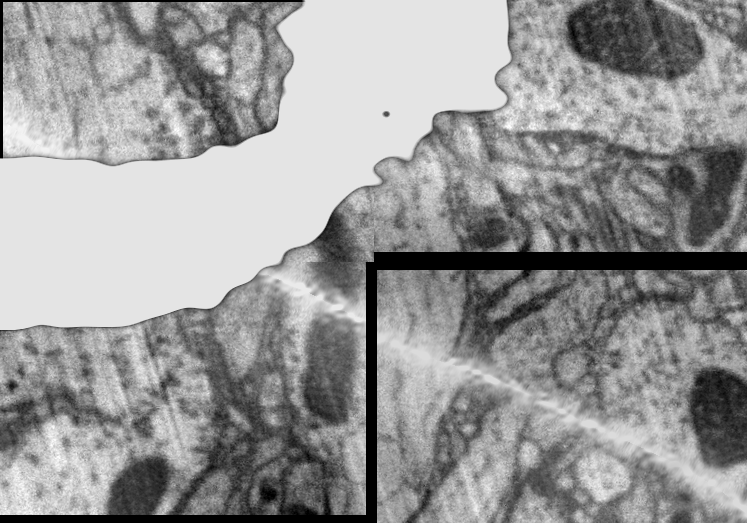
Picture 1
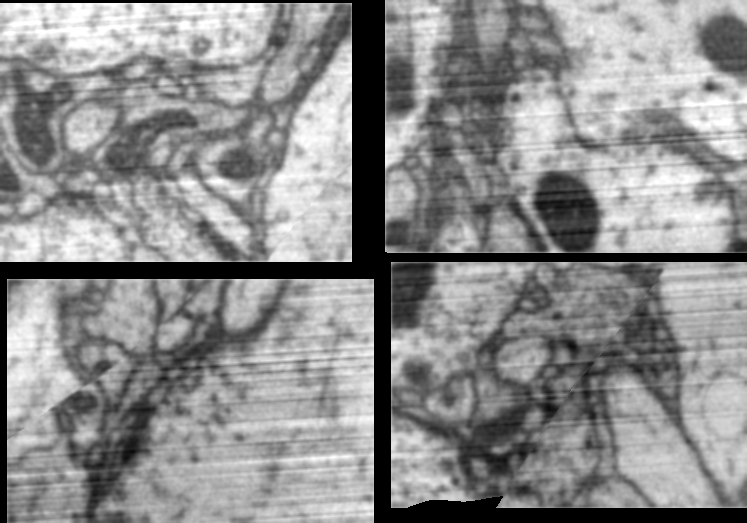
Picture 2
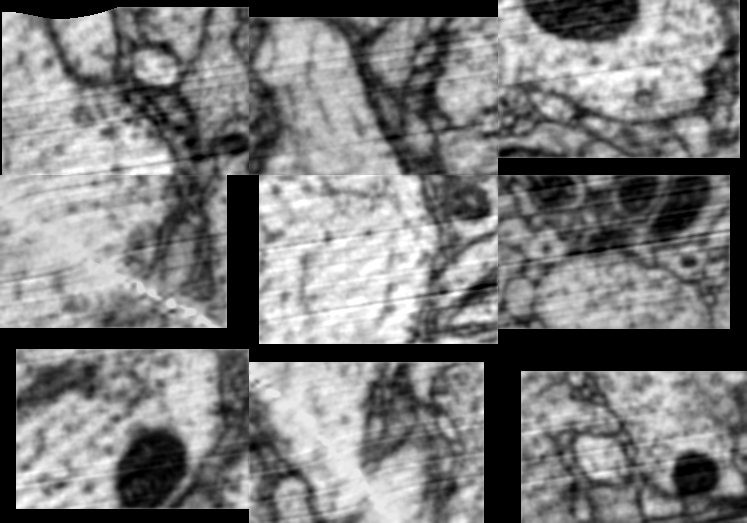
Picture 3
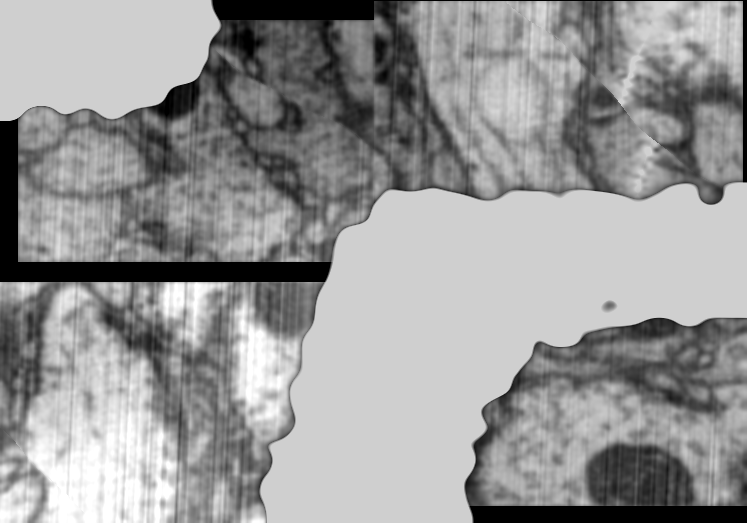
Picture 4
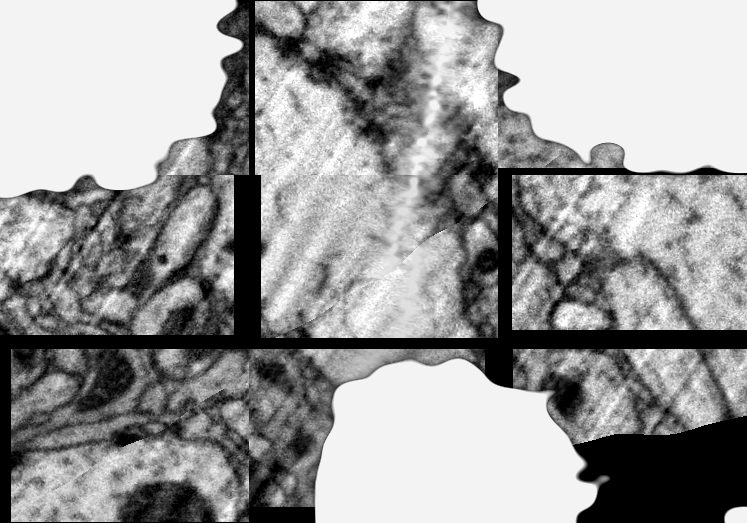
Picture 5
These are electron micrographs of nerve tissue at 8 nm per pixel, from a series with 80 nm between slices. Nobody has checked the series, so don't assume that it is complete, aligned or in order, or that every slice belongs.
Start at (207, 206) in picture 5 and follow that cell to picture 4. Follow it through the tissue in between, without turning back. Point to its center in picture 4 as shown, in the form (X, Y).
(10, 511)

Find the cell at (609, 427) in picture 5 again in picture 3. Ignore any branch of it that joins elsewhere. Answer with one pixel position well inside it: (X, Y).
(174, 15)

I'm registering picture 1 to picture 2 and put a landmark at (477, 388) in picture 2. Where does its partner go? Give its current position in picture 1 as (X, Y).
(655, 516)

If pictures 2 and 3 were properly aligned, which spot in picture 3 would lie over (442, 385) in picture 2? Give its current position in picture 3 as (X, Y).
(669, 487)

